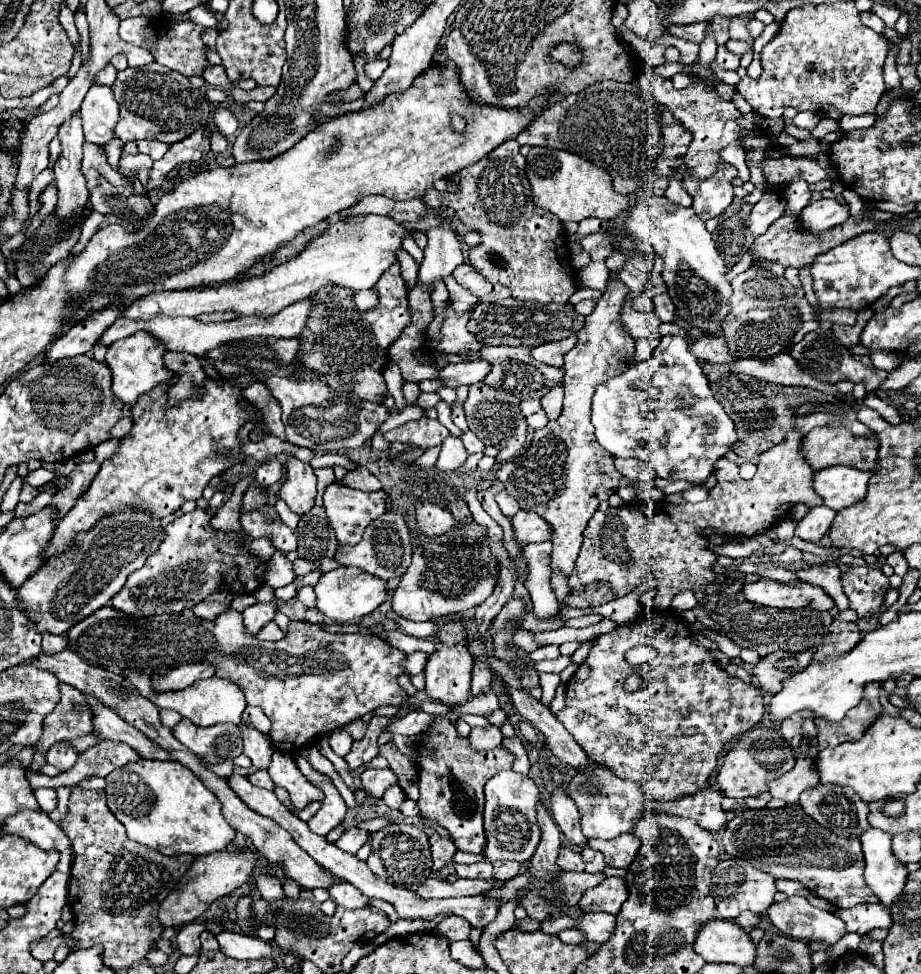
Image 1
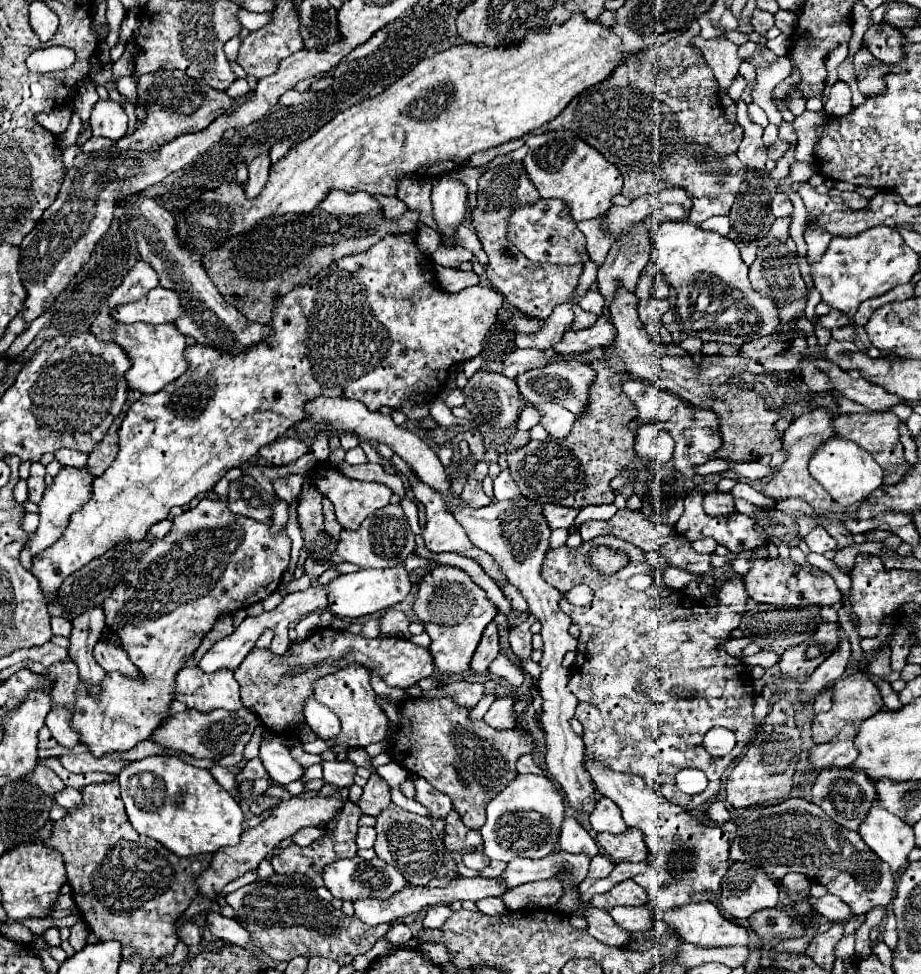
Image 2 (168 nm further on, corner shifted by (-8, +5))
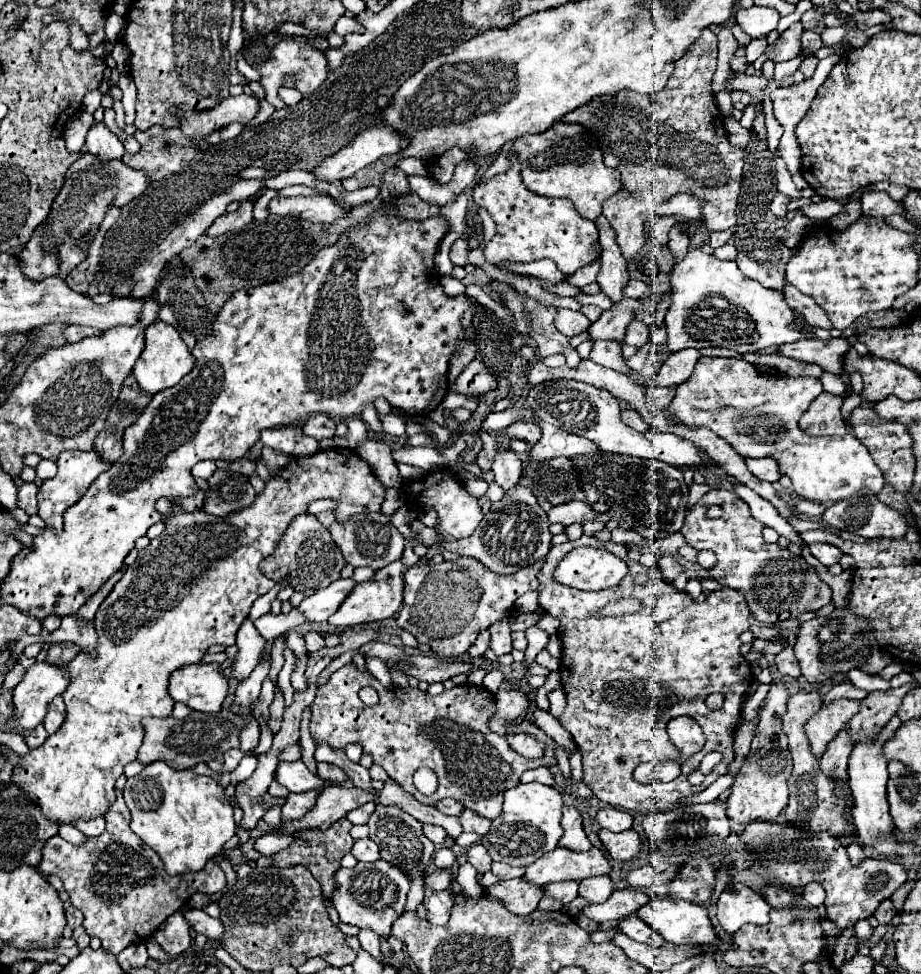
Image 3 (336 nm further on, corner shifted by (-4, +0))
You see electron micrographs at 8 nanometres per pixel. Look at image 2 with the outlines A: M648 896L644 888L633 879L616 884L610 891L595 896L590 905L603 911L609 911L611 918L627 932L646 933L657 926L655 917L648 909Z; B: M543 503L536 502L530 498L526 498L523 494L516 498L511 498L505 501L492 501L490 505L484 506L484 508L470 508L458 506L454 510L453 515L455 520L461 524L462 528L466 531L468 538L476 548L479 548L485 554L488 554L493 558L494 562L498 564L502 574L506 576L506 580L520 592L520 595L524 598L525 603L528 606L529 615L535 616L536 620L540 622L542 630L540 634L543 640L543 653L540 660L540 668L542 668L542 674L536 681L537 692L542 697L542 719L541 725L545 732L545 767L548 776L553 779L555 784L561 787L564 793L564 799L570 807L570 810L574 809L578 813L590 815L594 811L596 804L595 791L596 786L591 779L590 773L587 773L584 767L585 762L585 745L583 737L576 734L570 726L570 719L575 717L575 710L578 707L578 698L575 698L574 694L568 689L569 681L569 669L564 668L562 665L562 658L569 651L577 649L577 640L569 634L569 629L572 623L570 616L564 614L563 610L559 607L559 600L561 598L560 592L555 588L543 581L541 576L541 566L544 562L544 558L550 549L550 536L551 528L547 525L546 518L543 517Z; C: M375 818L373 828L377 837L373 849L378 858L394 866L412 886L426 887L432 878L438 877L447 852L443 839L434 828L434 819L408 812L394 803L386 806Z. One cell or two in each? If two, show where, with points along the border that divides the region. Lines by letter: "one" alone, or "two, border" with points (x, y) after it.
A: two, border (647, 906), (615, 905), (608, 910)
B: one
C: one

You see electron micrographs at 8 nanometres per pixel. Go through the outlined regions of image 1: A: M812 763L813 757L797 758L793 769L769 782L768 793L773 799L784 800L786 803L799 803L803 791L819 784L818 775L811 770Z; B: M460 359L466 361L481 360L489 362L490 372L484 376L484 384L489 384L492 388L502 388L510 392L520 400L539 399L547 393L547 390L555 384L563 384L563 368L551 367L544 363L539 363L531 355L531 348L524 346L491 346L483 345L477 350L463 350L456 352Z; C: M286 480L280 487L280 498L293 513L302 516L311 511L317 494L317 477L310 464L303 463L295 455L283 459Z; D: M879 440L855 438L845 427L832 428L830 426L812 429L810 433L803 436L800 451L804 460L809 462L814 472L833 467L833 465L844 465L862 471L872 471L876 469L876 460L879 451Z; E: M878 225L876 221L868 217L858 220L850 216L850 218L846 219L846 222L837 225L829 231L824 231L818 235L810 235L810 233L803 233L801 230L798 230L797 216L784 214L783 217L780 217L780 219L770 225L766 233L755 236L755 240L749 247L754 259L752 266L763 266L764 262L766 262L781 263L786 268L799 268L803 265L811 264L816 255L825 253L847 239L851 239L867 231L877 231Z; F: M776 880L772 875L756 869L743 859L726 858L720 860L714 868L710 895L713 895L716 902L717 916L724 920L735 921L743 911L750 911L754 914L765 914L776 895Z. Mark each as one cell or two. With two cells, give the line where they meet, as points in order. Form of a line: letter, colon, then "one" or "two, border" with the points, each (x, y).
A: one
B: one
C: one
D: one
E: one
F: one

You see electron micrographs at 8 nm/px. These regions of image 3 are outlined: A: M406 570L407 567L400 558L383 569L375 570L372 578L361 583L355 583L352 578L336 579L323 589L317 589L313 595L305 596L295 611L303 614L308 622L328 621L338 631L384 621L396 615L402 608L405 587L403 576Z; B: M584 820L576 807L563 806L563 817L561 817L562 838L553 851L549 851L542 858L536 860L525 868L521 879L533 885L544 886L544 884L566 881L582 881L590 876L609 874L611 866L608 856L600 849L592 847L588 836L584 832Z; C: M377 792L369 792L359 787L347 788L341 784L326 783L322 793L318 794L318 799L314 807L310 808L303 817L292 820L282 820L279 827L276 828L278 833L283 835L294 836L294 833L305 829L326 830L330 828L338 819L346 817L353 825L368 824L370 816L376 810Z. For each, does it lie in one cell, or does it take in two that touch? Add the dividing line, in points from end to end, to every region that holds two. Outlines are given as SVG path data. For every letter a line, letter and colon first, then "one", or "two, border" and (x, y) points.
A: two, border (357, 583), (341, 602), (327, 620)
B: two, border (558, 846), (574, 851), (588, 850), (591, 846)
C: two, border (375, 801), (370, 800), (360, 804), (346, 816)

